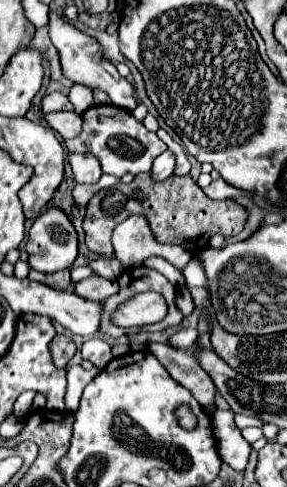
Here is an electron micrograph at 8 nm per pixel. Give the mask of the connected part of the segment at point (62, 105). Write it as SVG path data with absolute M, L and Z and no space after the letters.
M49 93L41 101L41 111L51 113L51 111L73 111L71 101L63 93Z

